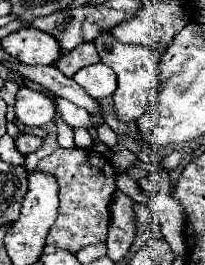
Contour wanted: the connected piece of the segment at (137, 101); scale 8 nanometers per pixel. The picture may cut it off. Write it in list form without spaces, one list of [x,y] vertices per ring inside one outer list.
[[[107,30],[101,38],[95,38],[95,48],[99,52],[99,58],[103,64],[111,66],[119,78],[119,86],[113,94],[115,100],[115,112],[123,122],[137,120],[149,102],[155,96],[157,90],[157,74],[159,74],[159,62],[161,62],[161,52],[151,46],[139,46],[139,44],[121,44],[115,42],[115,36],[111,30]]]

